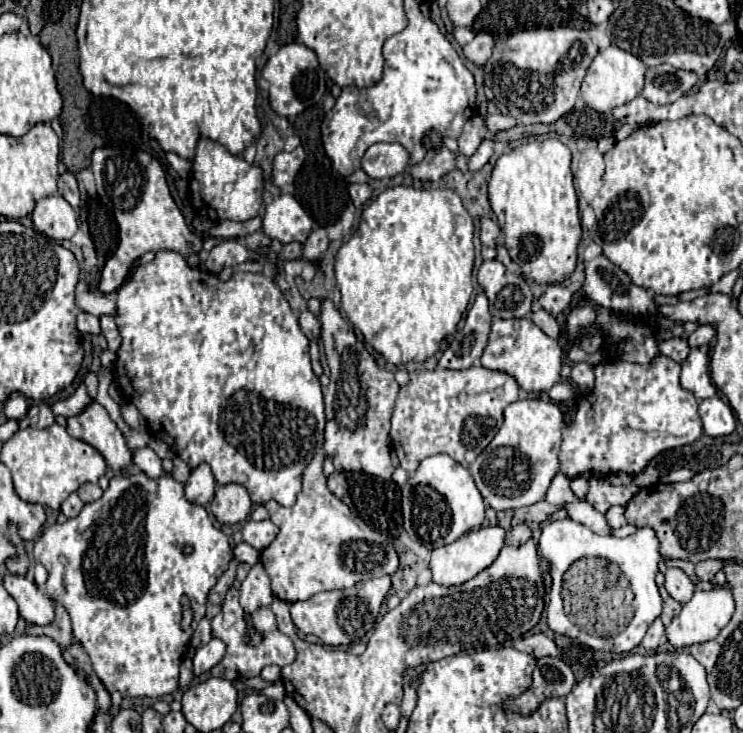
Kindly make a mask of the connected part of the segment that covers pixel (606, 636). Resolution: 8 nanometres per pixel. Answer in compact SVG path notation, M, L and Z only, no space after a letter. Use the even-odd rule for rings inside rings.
M566 518L566 520L556 520L556 522L546 524L544 530L542 530L540 542L538 542L538 552L550 562L552 588L550 588L550 604L548 604L548 608L546 608L546 612L548 612L548 626L550 626L556 634L564 634L564 636L568 636L568 638L574 638L574 640L578 640L578 642L590 646L592 650L608 650L608 652L622 654L622 656L628 654L628 652L632 652L632 650L642 642L642 638L644 638L648 626L650 626L650 624L656 620L656 616L660 616L660 612L662 612L662 598L660 598L658 586L656 586L656 582L654 582L654 578L656 578L656 574L658 574L658 564L660 564L660 560L662 560L662 554L660 554L658 546L660 546L658 536L656 536L654 528L650 528L650 526L638 528L634 534L630 534L630 536L626 536L626 538L616 538L616 536L598 536L598 534L594 534L590 528L586 528L584 524L578 524L578 522L570 520L570 518ZM580 558L586 558L586 560L584 560L584 562L586 562L586 570L584 570L586 574L582 574L582 572L568 572L570 564L574 564L574 562L580 560Z

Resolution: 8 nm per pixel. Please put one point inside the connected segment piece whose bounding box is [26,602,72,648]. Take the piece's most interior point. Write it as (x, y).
(60, 631)

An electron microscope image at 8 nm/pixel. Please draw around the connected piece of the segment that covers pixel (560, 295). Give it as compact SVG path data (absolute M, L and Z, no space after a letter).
M552 284L548 290L538 298L538 304L552 316L558 316L562 310L566 310L572 302L572 292L562 284Z

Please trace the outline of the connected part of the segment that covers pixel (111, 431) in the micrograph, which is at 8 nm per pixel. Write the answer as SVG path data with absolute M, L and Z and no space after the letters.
M92 400L80 414L66 418L66 430L70 436L92 444L114 472L126 470L132 462L132 452L126 446L124 434L114 424L104 406Z

